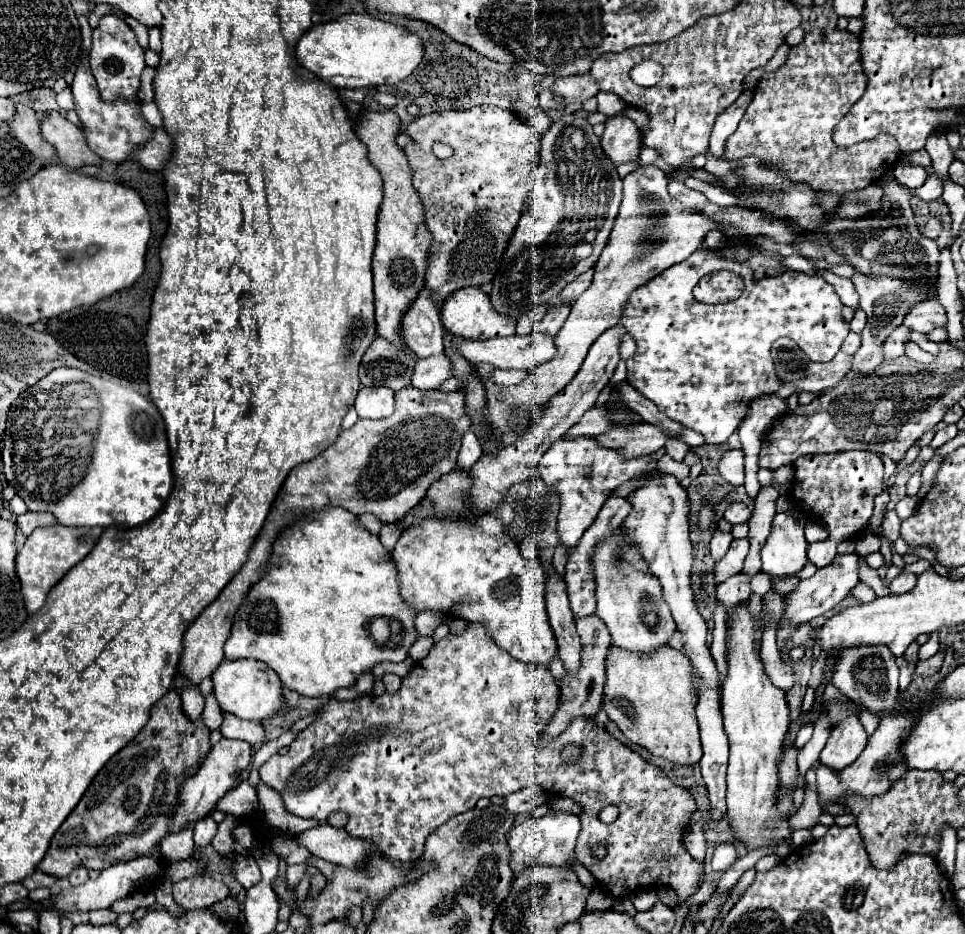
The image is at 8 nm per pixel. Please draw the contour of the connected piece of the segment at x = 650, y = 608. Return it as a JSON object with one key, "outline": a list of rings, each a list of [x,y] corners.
{"outline":[[[621,526],[593,548],[591,568],[595,580],[597,616],[607,624],[611,632],[611,644],[623,646],[625,650],[651,652],[657,646],[669,642],[677,626],[669,606],[663,600],[661,582],[651,574],[639,546],[629,542],[629,536]]]}

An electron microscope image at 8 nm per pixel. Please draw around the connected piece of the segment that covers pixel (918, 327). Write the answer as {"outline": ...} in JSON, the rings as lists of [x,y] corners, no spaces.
{"outline":[[[925,300],[925,302],[919,302],[917,306],[911,306],[903,318],[903,326],[923,334],[945,324],[947,324],[947,316],[943,306],[937,300]]]}

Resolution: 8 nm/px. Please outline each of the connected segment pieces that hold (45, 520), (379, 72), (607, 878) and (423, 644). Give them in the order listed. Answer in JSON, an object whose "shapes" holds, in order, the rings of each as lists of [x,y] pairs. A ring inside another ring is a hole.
{"shapes":[[[[25,512],[23,516],[17,518],[17,526],[19,526],[19,530],[21,530],[25,536],[29,536],[29,534],[31,534],[35,528],[39,528],[39,526],[53,526],[53,524],[57,524],[57,520],[53,518],[53,514]]],[[[345,14],[333,22],[325,22],[307,30],[301,40],[297,42],[297,58],[299,62],[317,74],[321,80],[333,84],[335,88],[377,88],[377,86],[395,86],[397,82],[405,80],[413,70],[421,64],[425,54],[423,42],[417,34],[407,32],[403,26],[385,22],[373,14]]],[[[577,716],[569,722],[567,730],[561,732],[555,738],[549,736],[539,736],[537,738],[537,746],[531,744],[529,748],[525,748],[521,752],[523,758],[527,758],[527,770],[533,774],[533,782],[537,786],[541,786],[545,792],[549,792],[551,796],[567,796],[571,800],[575,800],[581,806],[579,812],[579,820],[583,824],[583,830],[577,838],[577,860],[581,866],[585,866],[597,880],[597,884],[615,900],[623,900],[633,896],[633,892],[641,890],[641,888],[653,888],[653,886],[669,886],[675,890],[677,898],[681,902],[689,900],[691,896],[695,896],[695,892],[699,890],[699,880],[703,878],[705,872],[705,864],[695,860],[687,848],[685,848],[685,832],[691,826],[691,816],[697,810],[695,798],[691,796],[691,792],[687,788],[681,788],[677,784],[671,782],[671,778],[659,768],[649,764],[647,760],[643,760],[637,752],[633,752],[629,746],[621,744],[617,738],[613,738],[603,726],[599,726],[593,718],[587,716]],[[565,744],[579,744],[583,746],[583,760],[579,760],[577,764],[563,764],[559,758],[559,750]],[[605,806],[617,806],[619,808],[619,816],[613,824],[601,824],[599,822],[599,812]],[[597,844],[603,844],[607,854],[605,858],[595,858],[593,856],[593,848]]],[[[423,636],[423,638],[419,638],[419,640],[411,646],[409,656],[417,662],[417,660],[425,658],[425,654],[429,652],[429,648],[431,648],[431,646],[433,646],[433,638],[431,638],[431,636]]]]}

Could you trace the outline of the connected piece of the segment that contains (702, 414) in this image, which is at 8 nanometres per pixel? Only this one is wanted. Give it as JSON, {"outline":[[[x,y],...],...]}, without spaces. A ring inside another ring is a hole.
{"outline":[[[697,250],[685,262],[671,266],[665,274],[653,278],[653,282],[641,286],[641,290],[629,298],[621,324],[625,324],[627,332],[637,340],[637,352],[626,361],[627,380],[645,398],[655,402],[665,416],[697,430],[709,444],[723,444],[745,418],[749,402],[763,394],[773,394],[781,386],[779,378],[771,378],[769,350],[773,342],[787,336],[811,360],[827,362],[839,352],[839,346],[849,334],[849,322],[843,318],[841,310],[843,304],[837,298],[837,292],[821,276],[807,276],[803,272],[787,270],[777,278],[761,278],[759,282],[753,282],[753,270],[747,266],[725,262],[715,254]],[[713,268],[725,268],[739,274],[745,282],[745,290],[737,300],[725,304],[703,304],[693,298],[693,284],[697,284],[705,272],[711,272]]]}

